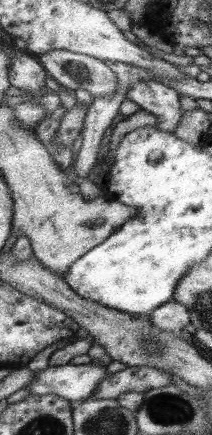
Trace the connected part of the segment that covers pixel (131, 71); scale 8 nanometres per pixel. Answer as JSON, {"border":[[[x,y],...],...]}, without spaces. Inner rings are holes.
{"border":[[[104,61],[104,63],[106,63],[106,65],[116,73],[116,77],[118,77],[118,93],[116,93],[112,99],[94,99],[94,103],[90,103],[90,107],[86,109],[86,115],[84,115],[84,131],[82,131],[82,147],[78,149],[76,161],[72,163],[74,175],[76,175],[76,177],[82,177],[82,179],[86,179],[88,173],[92,171],[92,167],[94,167],[94,163],[96,163],[98,147],[100,147],[102,141],[106,141],[108,131],[110,131],[110,123],[112,123],[112,119],[116,117],[120,103],[126,99],[128,89],[130,89],[136,81],[140,81],[140,79],[156,79],[152,73],[148,73],[148,71],[144,71],[144,69],[138,69],[138,67],[134,67],[134,65],[122,65],[122,63],[116,63],[116,61]]]}

